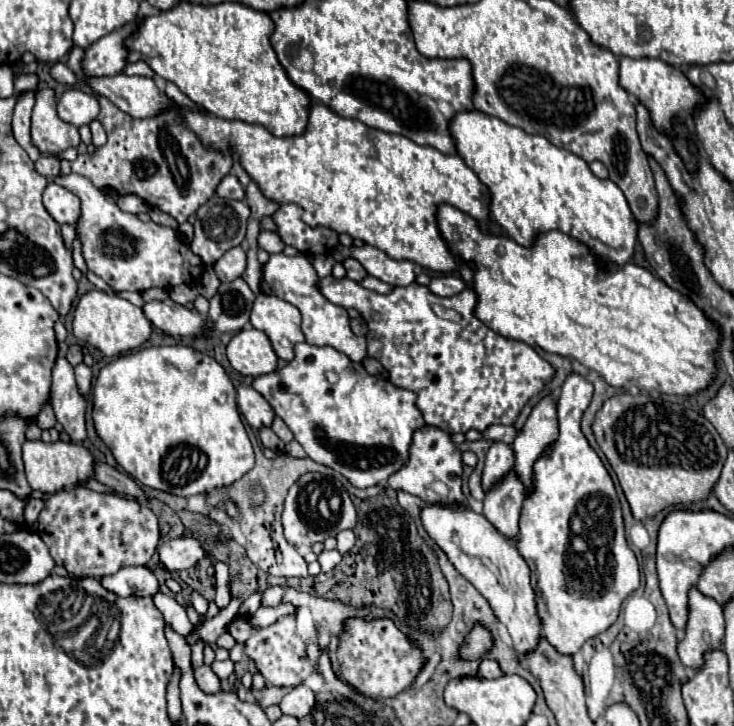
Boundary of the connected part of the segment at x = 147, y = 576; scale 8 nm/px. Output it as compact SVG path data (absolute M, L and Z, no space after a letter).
M144 565L120 569L118 573L114 573L110 577L102 577L100 583L102 583L104 589L108 589L108 591L120 595L120 597L126 597L130 593L150 597L158 591L158 579Z

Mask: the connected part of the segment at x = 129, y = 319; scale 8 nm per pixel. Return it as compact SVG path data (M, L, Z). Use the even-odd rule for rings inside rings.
M90 291L80 297L78 307L74 311L74 335L92 347L100 349L108 357L118 357L120 353L138 349L150 339L152 323L144 317L140 307L134 307L130 301L108 295L104 291Z

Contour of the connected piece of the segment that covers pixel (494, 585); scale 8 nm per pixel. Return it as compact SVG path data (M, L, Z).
M426 505L422 509L422 523L428 535L448 555L452 565L488 599L498 621L506 625L516 653L532 653L542 639L542 619L538 617L536 591L530 585L530 569L518 549L482 515L468 507Z

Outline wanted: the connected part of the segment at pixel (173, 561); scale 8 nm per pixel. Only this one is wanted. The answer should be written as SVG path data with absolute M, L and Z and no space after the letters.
M198 537L168 539L160 545L160 561L168 571L190 569L204 557L206 557L206 547Z

